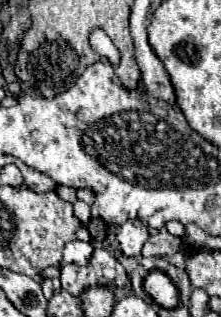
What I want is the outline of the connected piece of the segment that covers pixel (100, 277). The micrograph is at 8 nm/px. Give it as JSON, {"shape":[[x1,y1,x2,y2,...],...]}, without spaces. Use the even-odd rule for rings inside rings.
{"shape":[[97,248,93,252,87,266,67,264,61,270,61,286,73,296,79,296,83,290,91,286,123,288,127,280,129,278,125,268,103,248]]}

